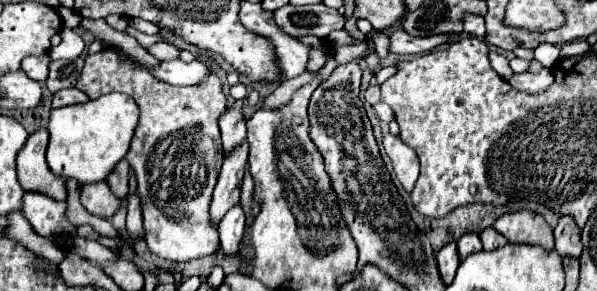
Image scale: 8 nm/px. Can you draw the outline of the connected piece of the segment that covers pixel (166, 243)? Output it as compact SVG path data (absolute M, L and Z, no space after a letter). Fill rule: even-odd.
M110 47L86 57L76 87L88 93L90 99L120 91L130 95L140 107L140 123L124 159L138 179L148 249L174 263L214 255L218 251L218 229L210 219L210 201L224 161L218 115L226 109L220 79L210 73L210 79L194 87L174 87L156 81L146 71L120 63L114 47ZM172 211L186 217L172 217Z

